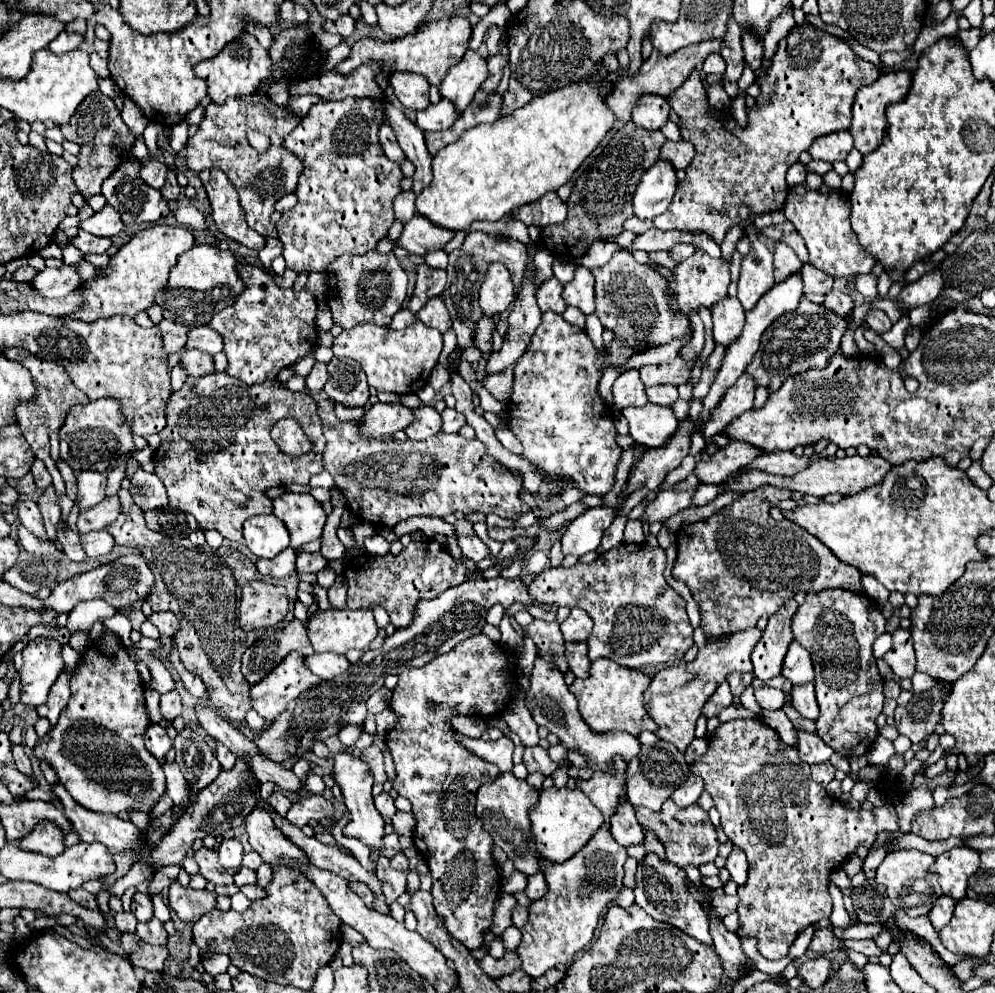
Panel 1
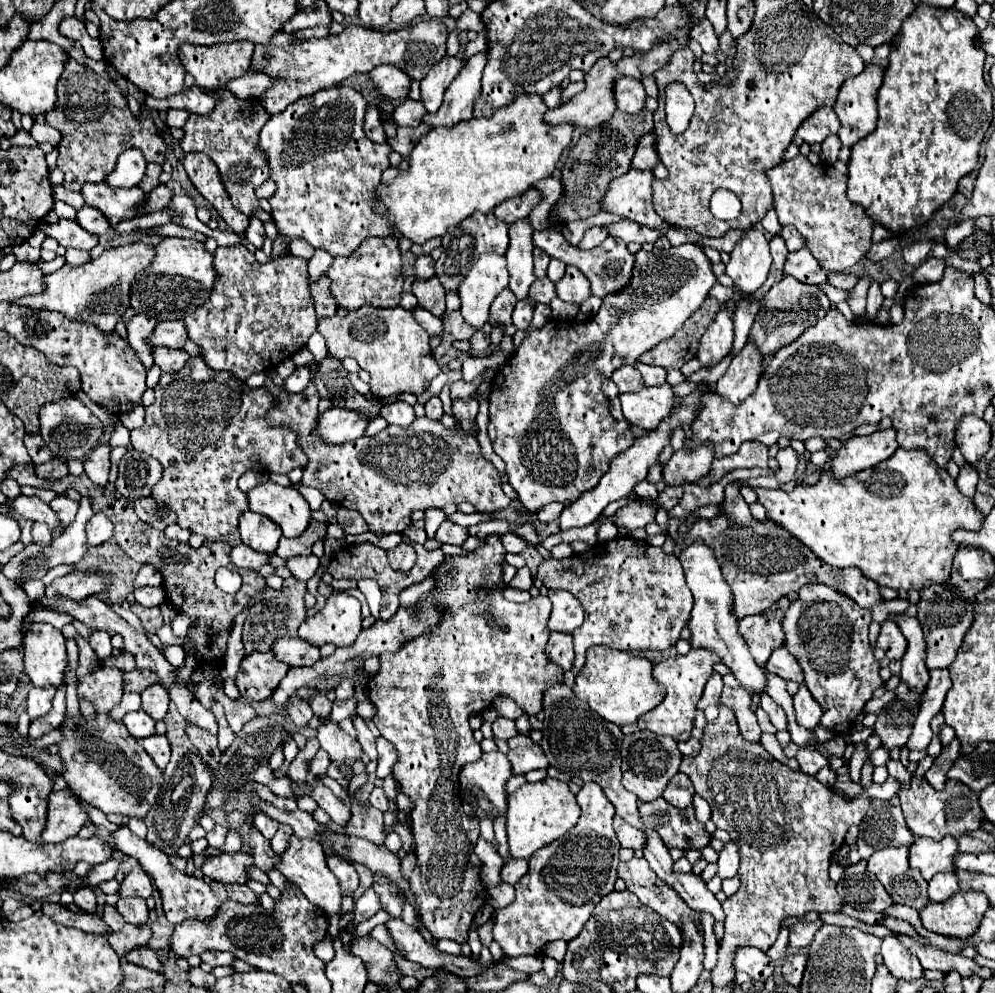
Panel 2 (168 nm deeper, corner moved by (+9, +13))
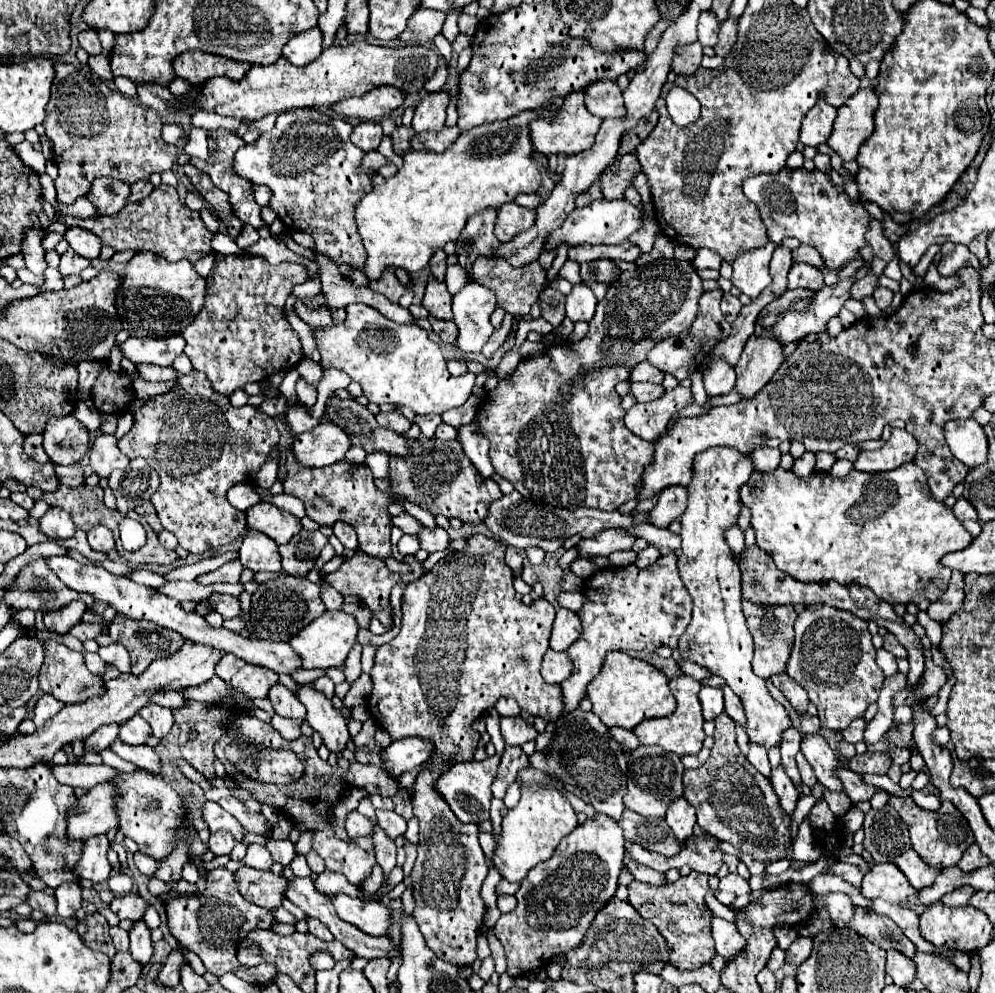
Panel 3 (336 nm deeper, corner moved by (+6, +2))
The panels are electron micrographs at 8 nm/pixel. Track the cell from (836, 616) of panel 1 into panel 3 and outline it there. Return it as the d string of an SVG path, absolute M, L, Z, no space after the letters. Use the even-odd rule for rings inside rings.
M818 604L806 606L806 610L798 614L794 630L796 640L786 674L808 692L810 702L818 708L822 726L842 732L852 720L862 718L866 708L878 700L884 682L884 674L874 660L876 648L872 646L868 626L850 612Z

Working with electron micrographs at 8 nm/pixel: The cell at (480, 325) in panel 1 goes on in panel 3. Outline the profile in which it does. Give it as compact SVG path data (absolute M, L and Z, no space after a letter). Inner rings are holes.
M428 316L428 322L432 324L432 330L440 336L442 342L446 342L446 344L456 344L458 330L456 330L456 324L454 324L452 320L438 320L438 318Z

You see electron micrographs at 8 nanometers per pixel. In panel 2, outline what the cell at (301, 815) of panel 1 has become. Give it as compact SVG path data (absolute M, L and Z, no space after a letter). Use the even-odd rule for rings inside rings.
M280 824L277 833L270 841L271 848L276 855L280 855L285 851L289 843L289 837L293 834L293 830L289 825Z

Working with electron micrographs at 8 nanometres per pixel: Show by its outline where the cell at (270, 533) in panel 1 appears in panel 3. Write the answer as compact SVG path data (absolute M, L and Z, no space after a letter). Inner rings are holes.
M248 530L238 554L240 554L242 566L252 572L260 572L260 570L280 572L282 570L278 544L270 542L270 538L266 538L264 534L258 534L254 530Z

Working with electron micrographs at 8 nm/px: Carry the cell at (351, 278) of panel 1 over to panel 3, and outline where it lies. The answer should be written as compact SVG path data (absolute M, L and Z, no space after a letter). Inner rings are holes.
M386 270L386 274L382 274L380 280L370 282L370 288L384 294L392 302L398 302L402 298L402 294L404 294L404 286L398 282L394 270Z

